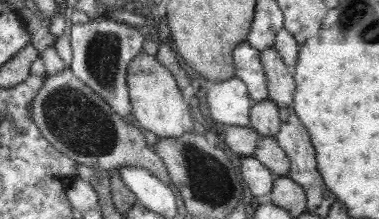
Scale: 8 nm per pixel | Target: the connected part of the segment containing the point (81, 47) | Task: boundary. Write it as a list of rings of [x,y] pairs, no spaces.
[[[107,16],[72,27],[70,72],[110,104],[126,123],[131,123],[128,116],[132,109],[126,76],[131,61],[141,54],[144,40],[145,35],[139,29]]]

